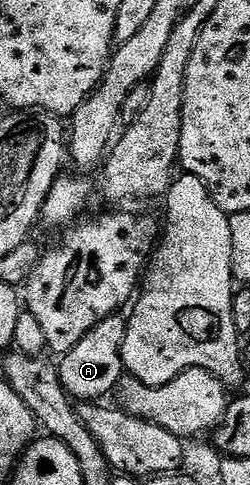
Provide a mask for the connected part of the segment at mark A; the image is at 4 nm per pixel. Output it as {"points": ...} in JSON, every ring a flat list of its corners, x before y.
{"points":[[121,315,103,319,91,332,83,335,83,339,79,339,71,352,60,358,61,382,70,398,81,403,97,403,105,399,117,384,117,388,122,384,125,364,121,358,121,348,126,324,126,318,121,318]]}

